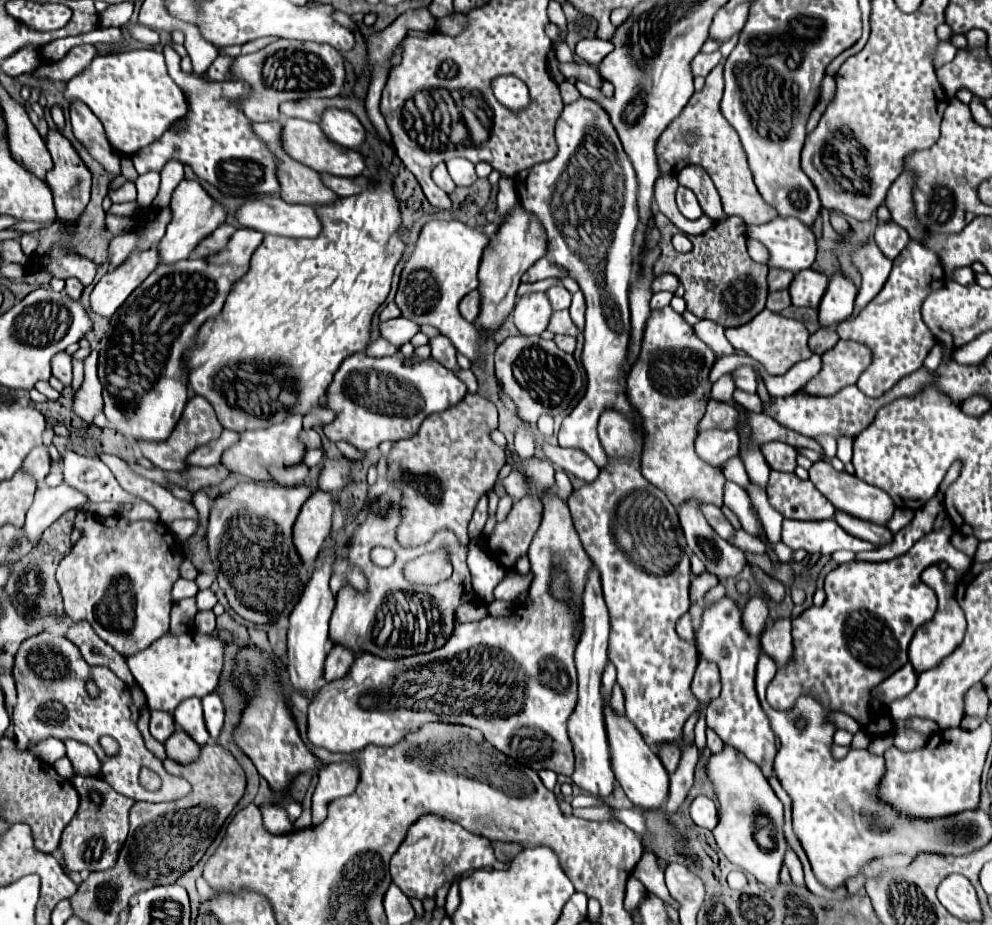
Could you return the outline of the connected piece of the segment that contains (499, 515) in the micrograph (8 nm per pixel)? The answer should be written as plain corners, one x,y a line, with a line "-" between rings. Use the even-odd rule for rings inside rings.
505,495
504,497
500,498
495,514
498,522
503,521
507,517
512,508
512,505
513,500
510,496

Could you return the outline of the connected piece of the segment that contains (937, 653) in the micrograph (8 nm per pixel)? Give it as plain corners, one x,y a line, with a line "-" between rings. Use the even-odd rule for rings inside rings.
929,565
921,573
921,581
935,591
935,595
939,599
939,607
937,607
935,617
915,631
911,645
909,645
909,661
917,673
927,671
933,665
939,665
941,657
947,657
949,653
953,653
953,649
963,641
963,635
965,635
965,617
963,617
963,611
955,599
955,587
945,581
945,575
941,573
941,569
935,565

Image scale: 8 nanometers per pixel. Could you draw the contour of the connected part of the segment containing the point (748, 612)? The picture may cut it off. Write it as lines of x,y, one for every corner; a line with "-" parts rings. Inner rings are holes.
753,597
747,601
745,609
743,609
743,617
745,621
745,629
749,629
749,633
753,635
761,635
767,619
769,619
769,613
767,613
767,601
765,597

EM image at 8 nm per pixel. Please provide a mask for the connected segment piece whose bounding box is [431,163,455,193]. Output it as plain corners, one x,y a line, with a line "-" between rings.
439,163
439,165
433,169
431,177
433,177
433,181
435,181
445,193
451,193
451,191
455,189
455,183
451,181
451,177
449,177
449,173
447,173
445,163

